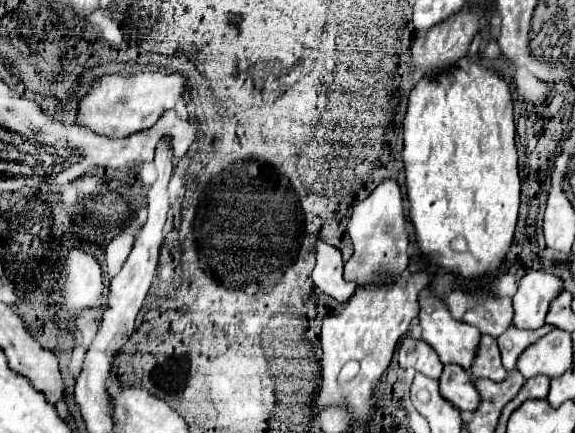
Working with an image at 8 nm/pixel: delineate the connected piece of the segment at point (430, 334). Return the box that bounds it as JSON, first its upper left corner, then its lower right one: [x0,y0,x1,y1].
[418,296,481,369]

